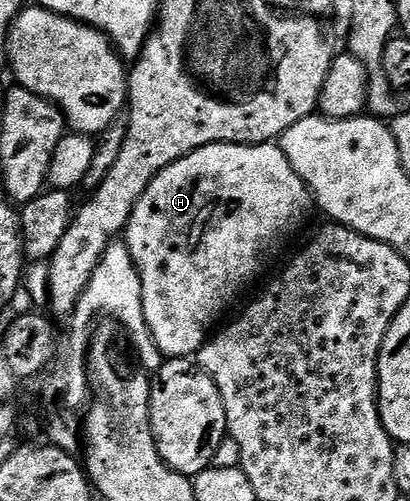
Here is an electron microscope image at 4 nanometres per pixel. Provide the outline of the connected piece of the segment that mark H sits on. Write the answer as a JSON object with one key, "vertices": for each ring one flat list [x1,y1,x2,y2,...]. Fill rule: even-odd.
{"vertices":[[268,143,266,145,206,145,197,151,193,151,180,161,173,162,165,171,161,171,149,183,149,187,137,199,133,207,133,215,129,219,125,230,125,244,131,253,131,258,139,267,139,278,143,280,143,306,145,307,145,319,151,328,153,339,157,347,163,352,167,359,187,359,198,354,199,348,206,343,212,332,211,324,215,317,219,317,230,307,230,297,235,297,242,291,243,285,247,285,259,273,267,253,271,253,282,243,282,233,299,225,303,221,303,212,309,205,309,190,306,183,293,171,289,159,279,148,278,144]]}

